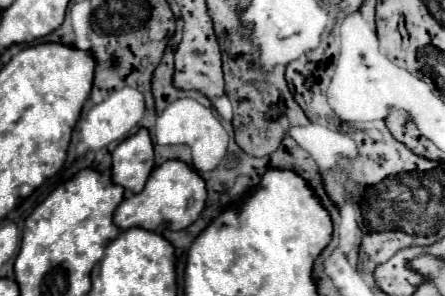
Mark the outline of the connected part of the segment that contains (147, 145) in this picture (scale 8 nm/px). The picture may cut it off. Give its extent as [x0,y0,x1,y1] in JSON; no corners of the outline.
[111,128,155,194]

